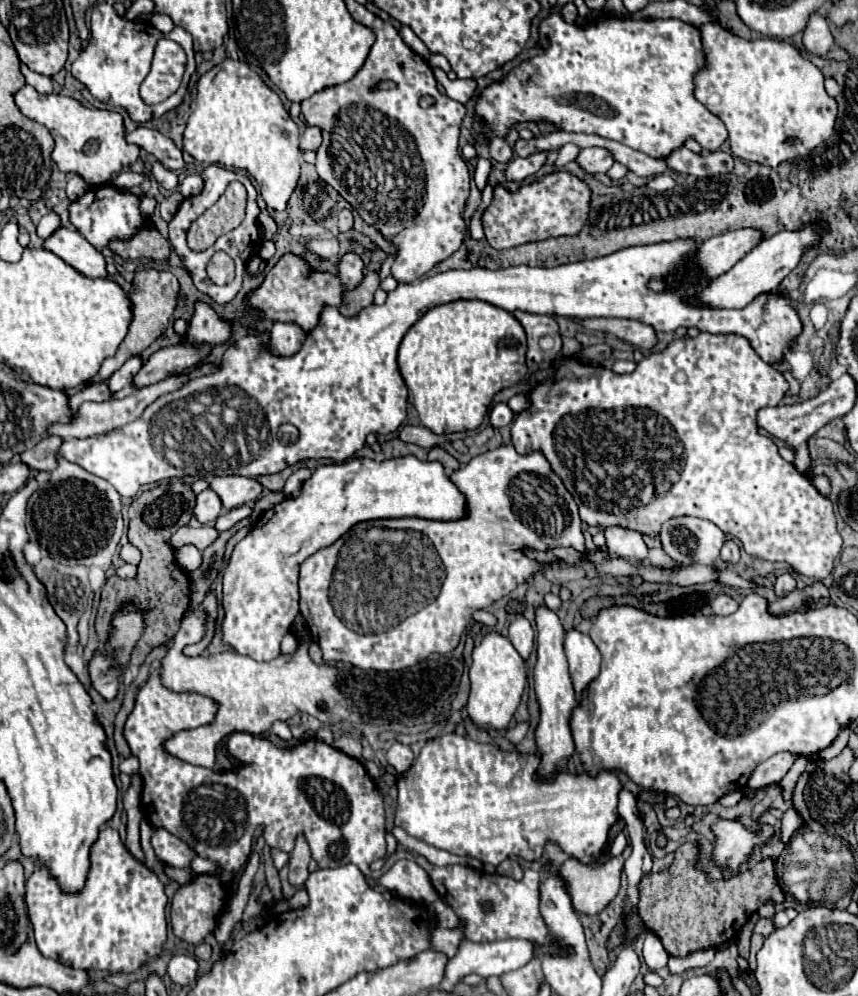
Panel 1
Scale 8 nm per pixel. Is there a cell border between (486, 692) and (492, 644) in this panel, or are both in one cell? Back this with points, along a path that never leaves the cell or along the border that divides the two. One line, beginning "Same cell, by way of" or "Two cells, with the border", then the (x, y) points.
Same cell, by way of (488, 668)

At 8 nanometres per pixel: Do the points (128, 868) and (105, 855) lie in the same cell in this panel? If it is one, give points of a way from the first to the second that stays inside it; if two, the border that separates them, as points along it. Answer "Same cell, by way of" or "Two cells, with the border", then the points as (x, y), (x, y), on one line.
Same cell, by way of (114, 866)

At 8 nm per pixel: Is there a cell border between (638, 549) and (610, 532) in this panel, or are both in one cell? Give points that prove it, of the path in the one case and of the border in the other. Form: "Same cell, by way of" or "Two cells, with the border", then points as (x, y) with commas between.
Same cell, by way of (624, 544)

